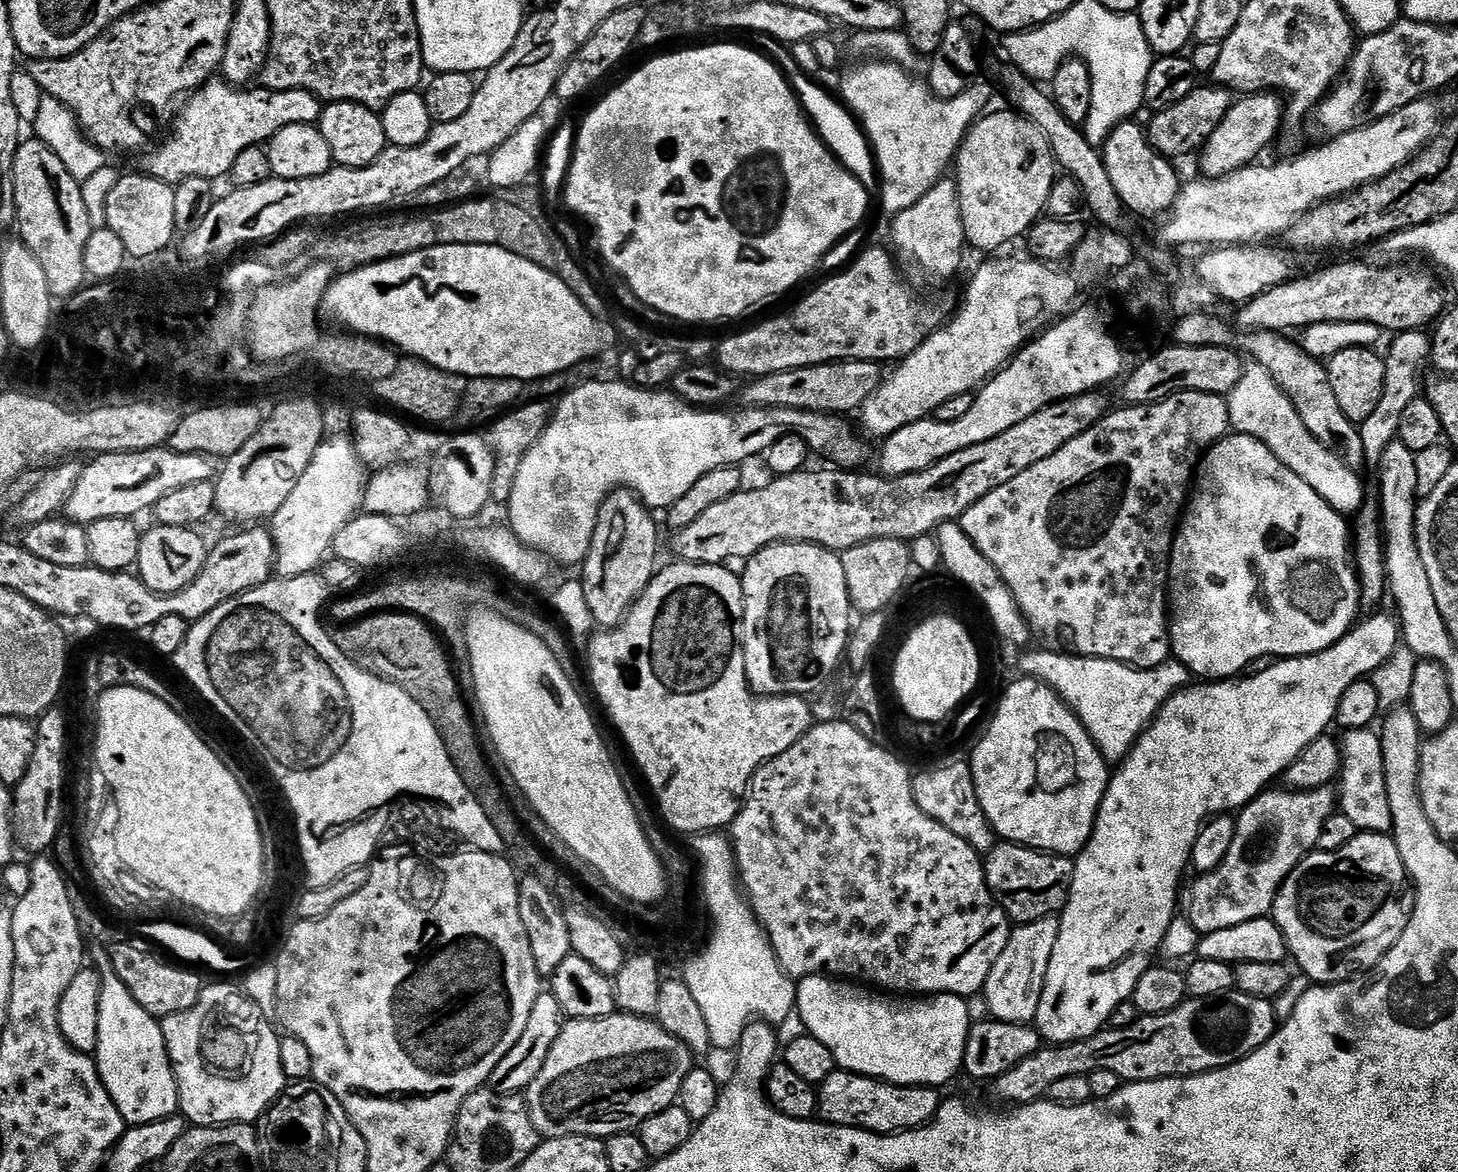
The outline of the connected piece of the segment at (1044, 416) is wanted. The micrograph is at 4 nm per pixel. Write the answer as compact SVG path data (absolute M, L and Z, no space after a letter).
M1097 390L1094 392L1084 392L1081 396L1071 396L1070 398L1066 398L1065 400L1055 400L1052 404L1047 404L1042 410L1038 410L1034 414L1030 414L1030 418L1020 418L1018 422L1018 426L1010 426L1010 430L1006 430L1006 434L998 434L998 438L990 438L990 442L978 442L978 446L970 446L966 450L958 450L958 454L950 454L950 458L942 458L942 462L938 462L934 466L930 466L926 470L922 470L921 472L911 472L910 474L906 474L905 476L893 476L891 478L883 475L883 474L875 474L876 476L863 476L863 471L860 470L832 470L836 472L811 472L811 470L805 470L803 472L795 472L794 474L790 474L789 476L778 476L772 479L769 479L769 484L765 486L765 488L752 488L747 492L747 490L741 490L735 492L733 496L730 498L726 498L726 502L718 502L718 506L710 506L710 510L706 510L706 514L702 514L699 516L695 522L690 522L690 526L686 526L685 528L679 529L675 533L676 536L676 552L681 561L687 562L689 564L718 564L723 565L725 562L732 562L728 560L740 560L739 562L747 561L749 558L756 556L760 551L762 551L766 546L770 546L771 544L783 544L785 542L791 542L793 544L821 544L822 547L828 548L830 551L835 552L837 554L842 554L846 551L847 548L852 548L856 544L865 544L866 542L870 542L871 540L902 540L905 542L913 542L912 540L916 540L919 536L924 536L927 534L935 533L936 529L940 527L941 524L950 524L956 521L959 521L960 516L966 510L970 510L970 506L974 506L974 502L978 502L981 500L986 494L990 494L990 490L998 490L998 486L1006 486L1006 482L1010 482L1010 478L1018 478L1018 474L1022 474L1022 470L1030 470L1030 466L1034 466L1034 462L1042 462L1042 458L1050 458L1050 454L1054 454L1058 450L1062 450L1062 446L1066 446L1066 442L1070 442L1076 436L1082 435L1086 430L1090 430L1095 426L1095 424L1104 419L1105 416L1108 415L1110 411L1110 405L1108 405L1108 400L1104 397L1105 393L1103 391Z

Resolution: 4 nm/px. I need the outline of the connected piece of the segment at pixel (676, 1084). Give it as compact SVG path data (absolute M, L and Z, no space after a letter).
M619 1010L597 1020L569 1019L558 1034L538 1078L526 1089L530 1122L544 1138L595 1136L607 1138L619 1132L639 1129L650 1114L677 1103L680 1087L694 1066L694 1054L662 1027L660 1021L646 1016L632 1016Z

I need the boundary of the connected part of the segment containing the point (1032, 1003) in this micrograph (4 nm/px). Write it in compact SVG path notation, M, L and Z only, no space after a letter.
M1059 915L1038 918L1029 924L1013 927L1002 954L986 978L982 995L988 1003L989 1013L1002 1022L1032 1024L1042 998L1042 990L1048 973L1050 954L1054 954L1054 942L1060 933Z

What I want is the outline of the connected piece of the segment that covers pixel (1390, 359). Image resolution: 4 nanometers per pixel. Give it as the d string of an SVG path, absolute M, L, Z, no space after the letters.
M1424 330L1401 332L1391 337L1392 345L1384 356L1386 382L1382 398L1378 400L1374 414L1370 414L1370 418L1366 418L1358 426L1362 434L1364 455L1369 465L1379 465L1388 447L1397 443L1402 426L1402 414L1410 407L1410 402L1414 402L1421 395L1420 375L1424 372L1424 364L1426 368L1426 361L1432 355L1432 339L1433 337Z

